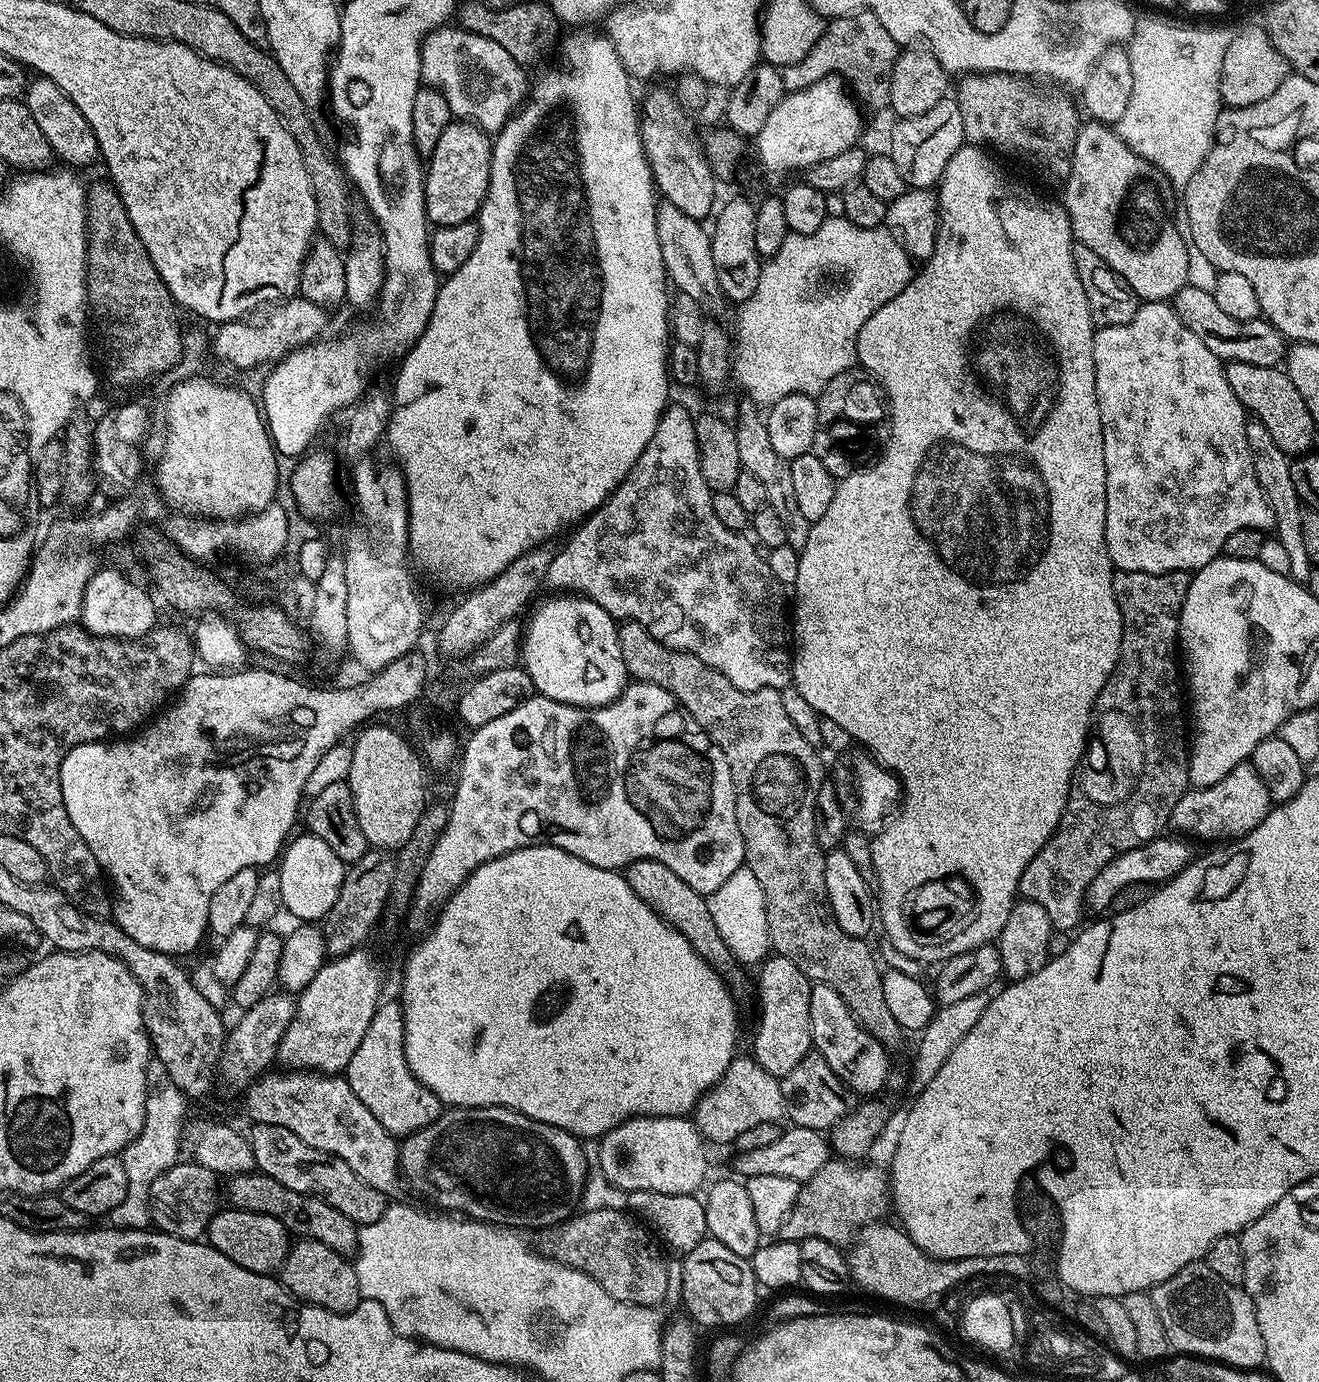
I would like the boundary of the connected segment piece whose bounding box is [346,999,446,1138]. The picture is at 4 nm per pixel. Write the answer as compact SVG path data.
M399 999L387 1000L377 1004L374 1018L370 1018L370 1030L366 1030L358 1050L354 1050L354 1058L350 1058L346 1079L350 1090L358 1094L358 1102L382 1122L384 1129L403 1138L433 1124L446 1106L410 1070L404 1049L404 1005Z

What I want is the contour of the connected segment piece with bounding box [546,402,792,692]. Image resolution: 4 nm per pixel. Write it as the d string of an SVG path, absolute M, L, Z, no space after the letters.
M669 403L660 413L660 421L654 430L654 438L650 438L650 442L646 442L646 450L642 450L642 454L638 454L638 462L634 462L630 474L626 474L623 482L612 491L608 501L601 508L597 508L573 531L577 532L565 542L564 549L553 555L550 570L546 570L547 587L550 586L552 590L559 590L564 594L579 594L587 600L598 602L598 606L602 606L602 610L606 610L617 622L642 625L654 639L662 642L668 648L679 652L689 652L694 654L694 658L702 658L702 662L706 662L706 666L710 666L714 670L718 670L718 674L730 678L730 682L734 682L734 686L738 686L738 690L747 692L763 688L783 690L792 684L790 632L786 627L786 612L784 616L785 585L780 584L778 578L774 578L774 574L770 574L767 559L761 553L760 556L756 553L757 545L747 535L734 530L726 530L726 526L722 526L722 522L718 522L718 514L714 514L712 505L712 494L712 489L706 486L706 482L702 478L700 459L698 458L698 442L696 441L696 421L693 413L688 413L680 404Z

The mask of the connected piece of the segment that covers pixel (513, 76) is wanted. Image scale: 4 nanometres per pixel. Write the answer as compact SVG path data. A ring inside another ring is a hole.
M459 26L435 28L420 45L421 81L427 87L440 91L453 117L469 120L489 134L499 132L513 112L517 111L530 84L524 72L520 63L510 58L510 54L506 54L498 42L482 34L467 32Z

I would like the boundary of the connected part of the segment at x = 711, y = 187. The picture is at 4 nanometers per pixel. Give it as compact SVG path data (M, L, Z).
M671 87L652 88L648 97L642 100L640 141L659 195L678 206L682 214L704 222L708 215L708 219L713 215L712 199L716 196L718 180L701 145L699 148L696 144L692 120L693 117L676 100L675 91Z

